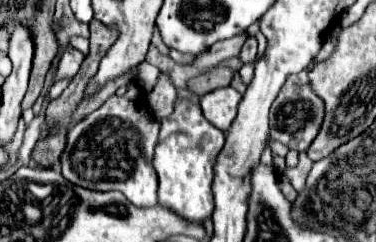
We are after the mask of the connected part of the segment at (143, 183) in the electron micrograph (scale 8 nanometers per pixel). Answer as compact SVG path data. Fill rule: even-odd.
M130 82L123 97L109 97L95 113L89 113L69 129L67 147L61 155L63 177L67 181L97 191L117 189L137 207L157 205L157 173L151 161L159 137L159 121L139 99L145 97Z

